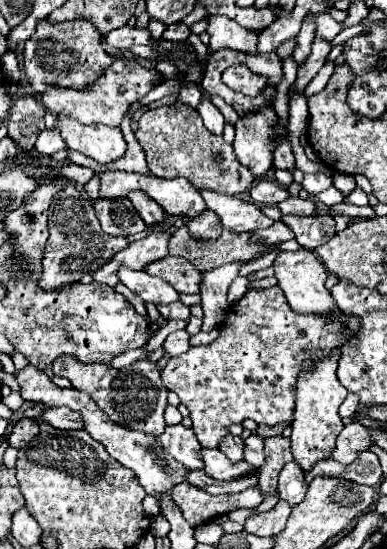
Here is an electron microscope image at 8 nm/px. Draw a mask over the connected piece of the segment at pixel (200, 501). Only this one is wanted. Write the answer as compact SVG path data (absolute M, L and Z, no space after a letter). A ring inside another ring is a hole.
M184 482L176 484L170 492L172 500L180 506L186 522L190 526L202 526L206 522L216 520L218 516L224 516L236 508L256 508L264 498L258 492L258 488L248 488L238 494L220 494L210 496L208 492Z

